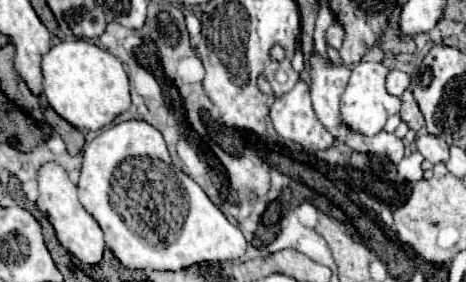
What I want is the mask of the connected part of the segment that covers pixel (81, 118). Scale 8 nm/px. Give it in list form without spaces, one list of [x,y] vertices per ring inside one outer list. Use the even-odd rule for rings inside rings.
[[[62,40],[52,46],[42,58],[42,74],[48,104],[76,128],[100,130],[130,108],[130,86],[124,64],[88,40]]]

